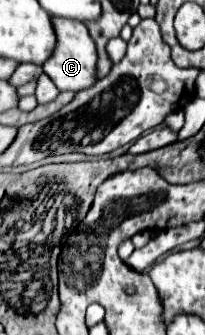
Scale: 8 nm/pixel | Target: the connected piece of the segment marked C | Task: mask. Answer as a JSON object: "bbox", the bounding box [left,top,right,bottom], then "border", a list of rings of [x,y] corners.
{"bbox":[42,17,96,91],"border":[[[52,17],[52,27],[56,31],[56,45],[52,49],[50,59],[44,61],[42,69],[44,73],[54,81],[54,85],[60,91],[82,91],[96,81],[94,69],[96,69],[96,45],[92,43],[92,37],[88,35],[84,23],[76,19],[66,19],[66,17]]]}

